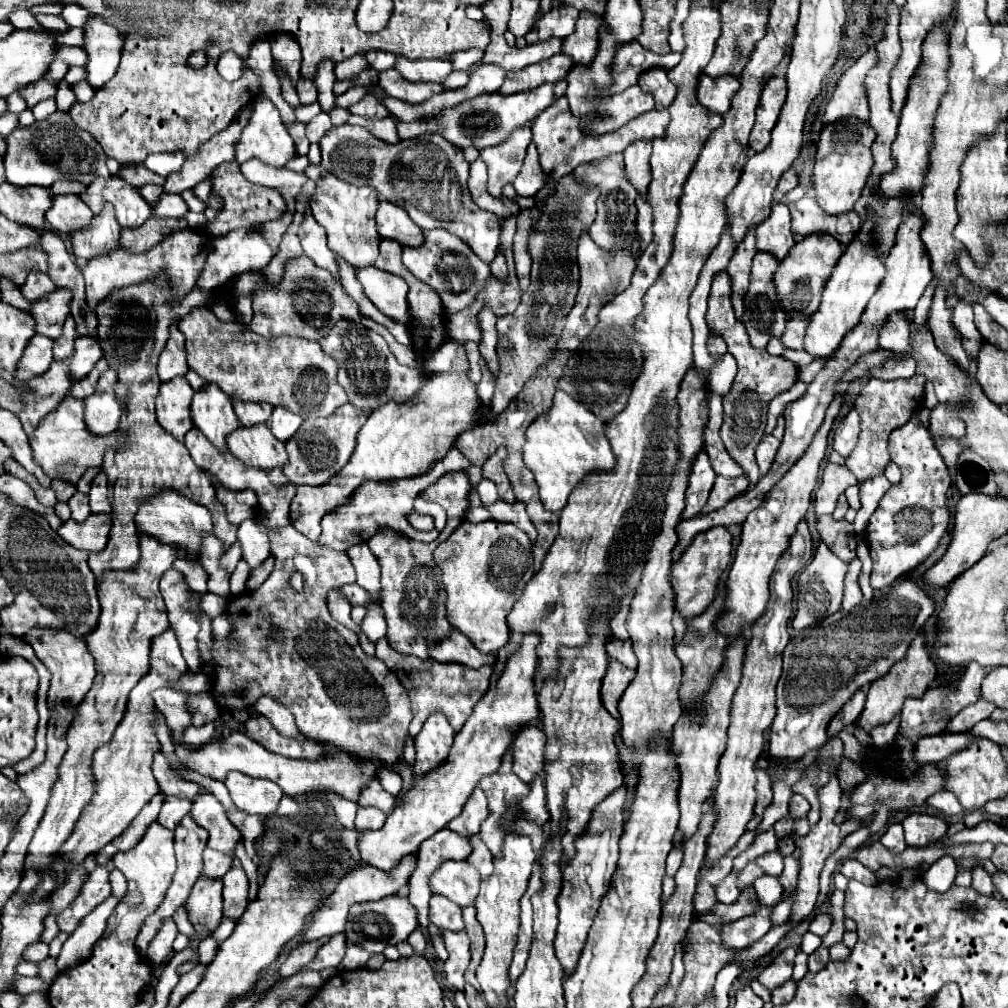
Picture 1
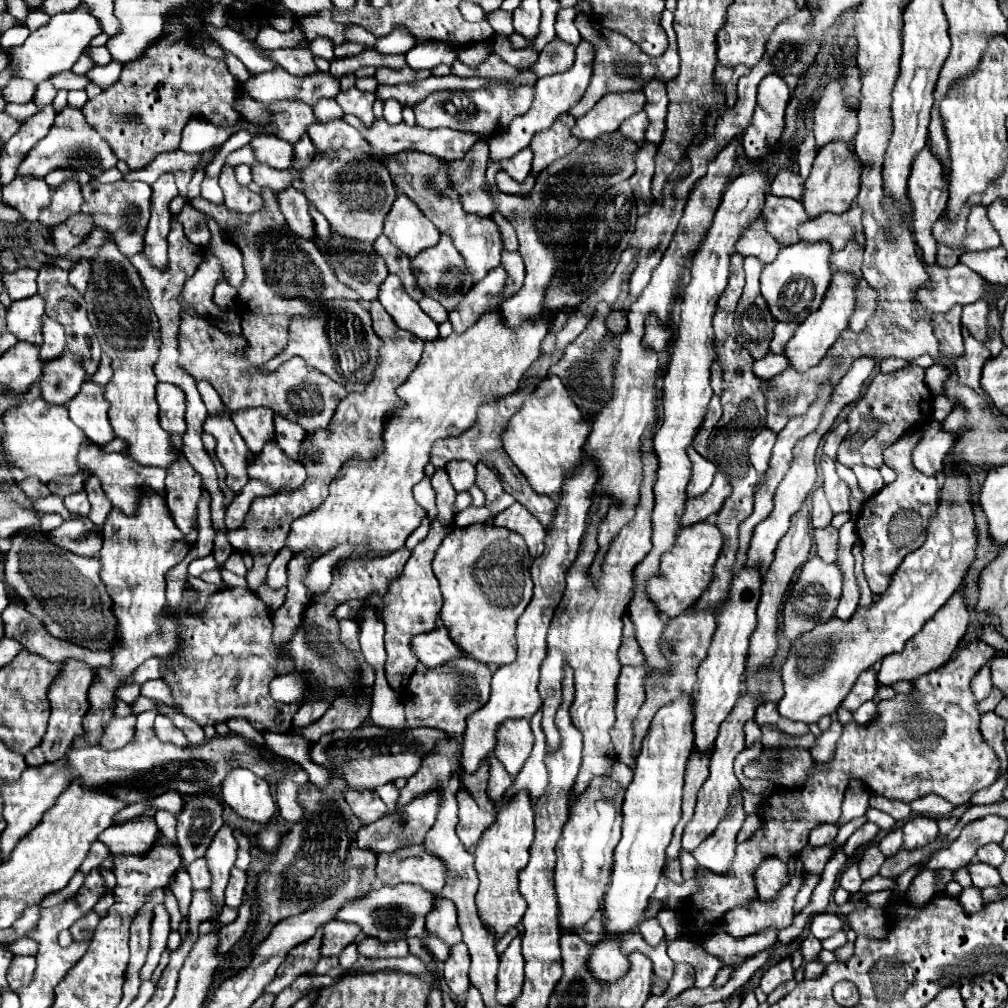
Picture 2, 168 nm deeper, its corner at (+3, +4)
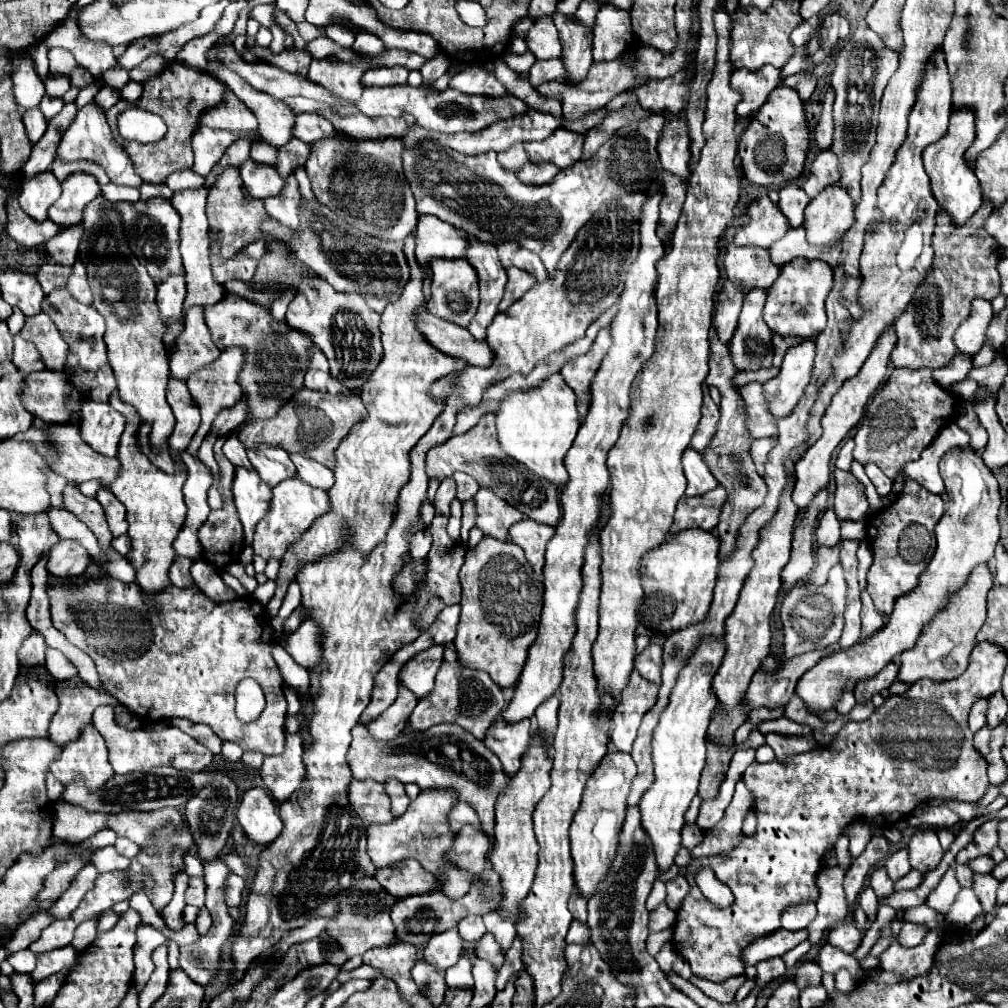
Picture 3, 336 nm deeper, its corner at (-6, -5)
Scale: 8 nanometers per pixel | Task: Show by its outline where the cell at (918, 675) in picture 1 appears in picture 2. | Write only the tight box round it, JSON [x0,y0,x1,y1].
[878,592,970,686]

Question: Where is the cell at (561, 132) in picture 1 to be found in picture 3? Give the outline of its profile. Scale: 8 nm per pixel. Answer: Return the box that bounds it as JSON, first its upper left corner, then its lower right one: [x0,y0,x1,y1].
[525,129,583,169]

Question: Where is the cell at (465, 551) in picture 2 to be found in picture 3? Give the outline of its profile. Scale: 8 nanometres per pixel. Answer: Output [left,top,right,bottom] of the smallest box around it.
[453,535,543,687]

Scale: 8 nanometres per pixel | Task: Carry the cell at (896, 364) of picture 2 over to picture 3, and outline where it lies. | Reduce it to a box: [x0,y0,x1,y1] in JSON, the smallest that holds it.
[891,205,1001,369]

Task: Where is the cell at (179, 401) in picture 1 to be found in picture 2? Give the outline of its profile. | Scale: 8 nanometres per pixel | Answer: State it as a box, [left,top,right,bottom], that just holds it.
[156,384,186,434]

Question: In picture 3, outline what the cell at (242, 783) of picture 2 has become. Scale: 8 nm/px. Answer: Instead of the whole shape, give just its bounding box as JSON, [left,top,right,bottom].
[237,787,283,845]

